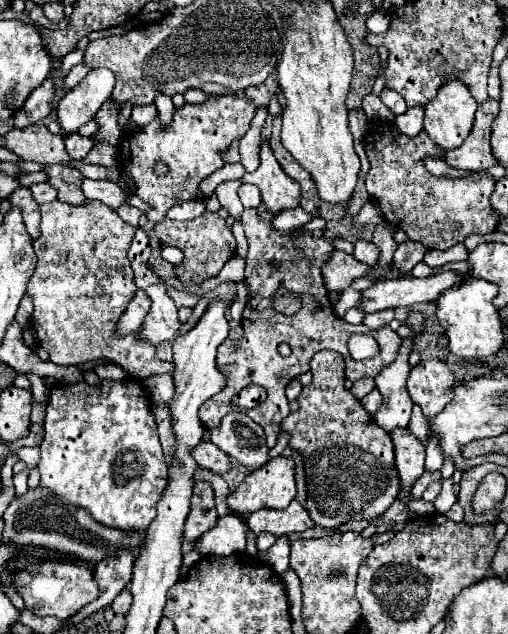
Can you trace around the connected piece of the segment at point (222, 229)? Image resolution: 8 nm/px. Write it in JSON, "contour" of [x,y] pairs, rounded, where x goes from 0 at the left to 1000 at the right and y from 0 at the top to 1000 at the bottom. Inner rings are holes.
{"contour":[[[402,334],[394,342],[376,349],[337,349],[321,345],[305,355],[305,371],[317,383],[344,386],[360,396],[360,412],[344,421],[344,434],[360,450],[392,450],[404,440],[427,437],[439,418],[463,402],[463,374],[455,358],[429,336]]]}

